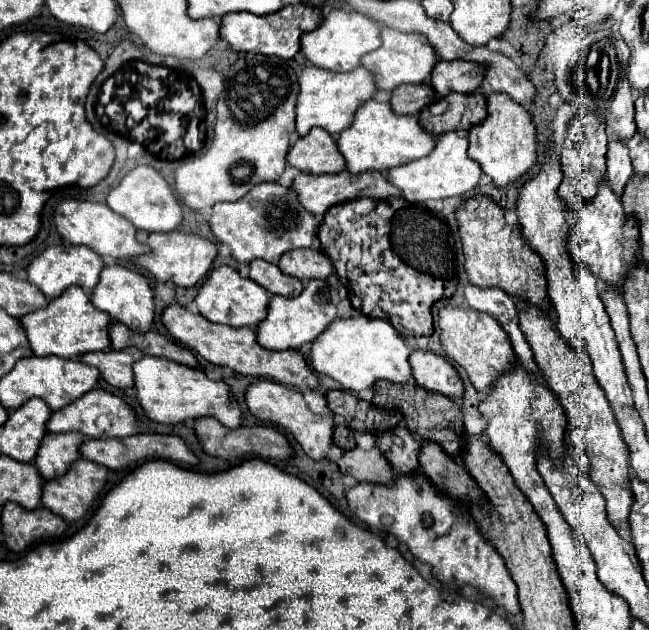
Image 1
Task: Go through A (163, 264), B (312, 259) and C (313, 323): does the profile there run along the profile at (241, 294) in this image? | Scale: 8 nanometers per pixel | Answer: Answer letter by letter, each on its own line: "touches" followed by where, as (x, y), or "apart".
A: touches (207, 273)
B: apart
C: touches (266, 313)

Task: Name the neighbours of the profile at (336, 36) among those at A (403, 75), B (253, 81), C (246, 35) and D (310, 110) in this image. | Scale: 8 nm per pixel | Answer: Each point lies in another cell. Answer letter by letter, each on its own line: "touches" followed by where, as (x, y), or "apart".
A: touches (375, 49)
B: apart
C: touches (309, 30)
D: touches (332, 70)

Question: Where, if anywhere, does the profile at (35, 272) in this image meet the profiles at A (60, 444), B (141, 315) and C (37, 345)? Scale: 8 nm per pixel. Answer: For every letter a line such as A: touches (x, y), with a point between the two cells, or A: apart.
A: apart
B: touches (98, 279)
C: touches (70, 286)

